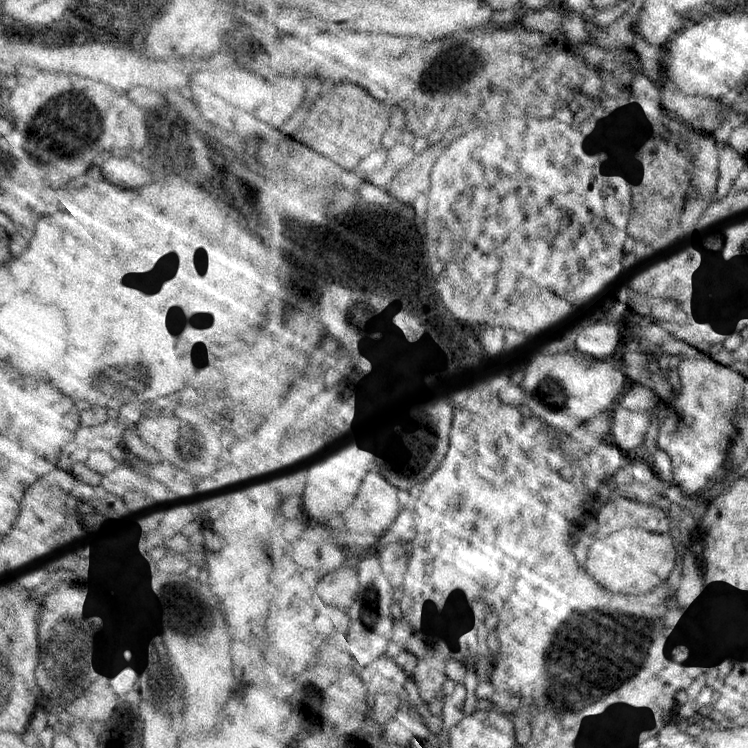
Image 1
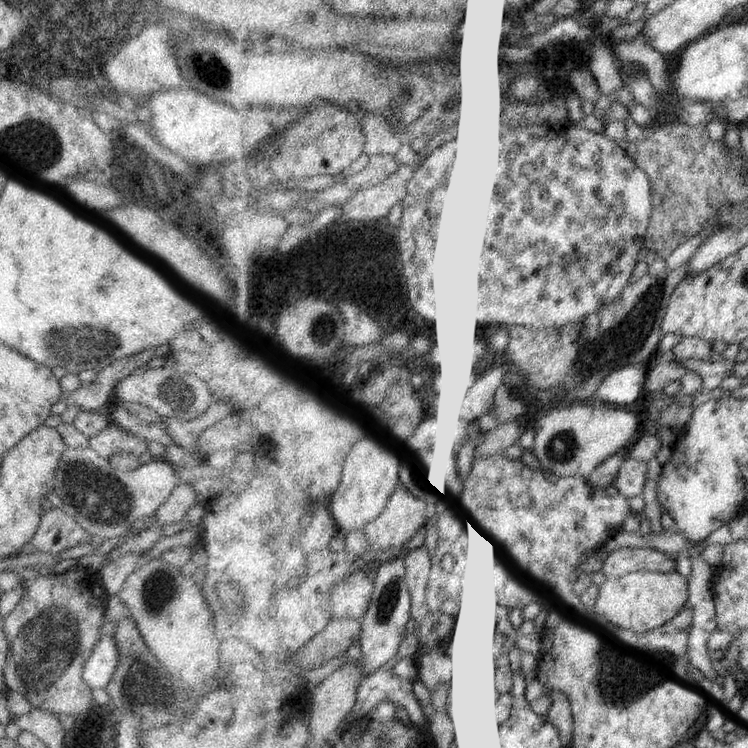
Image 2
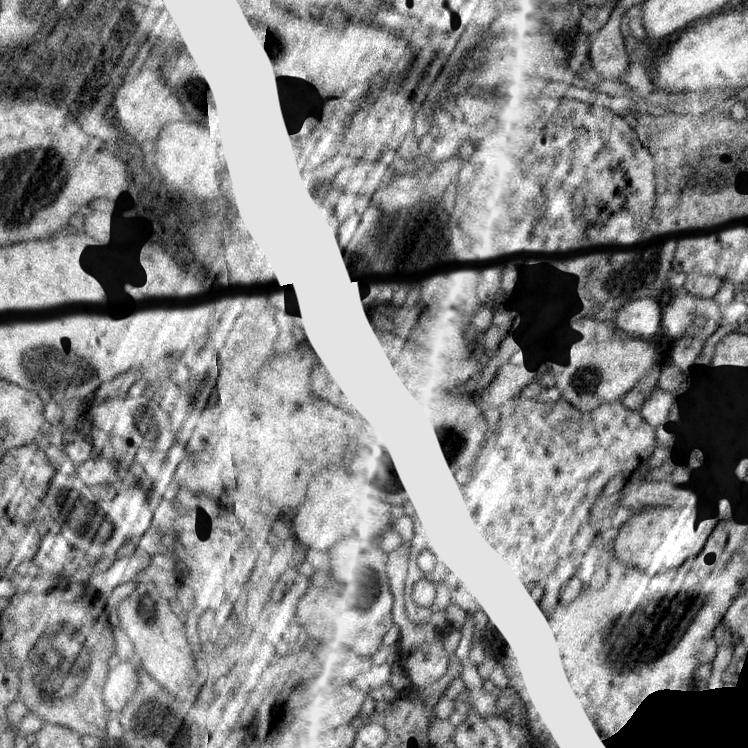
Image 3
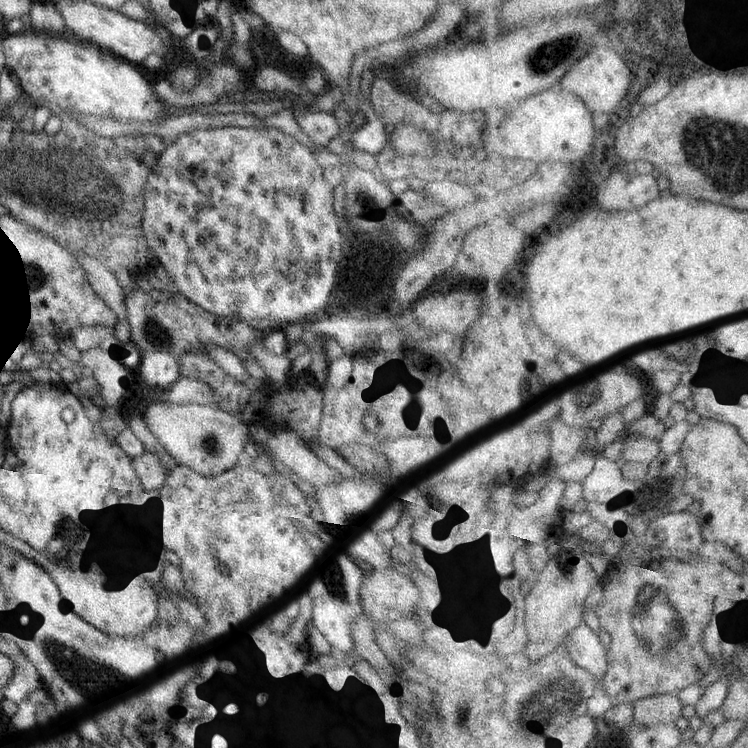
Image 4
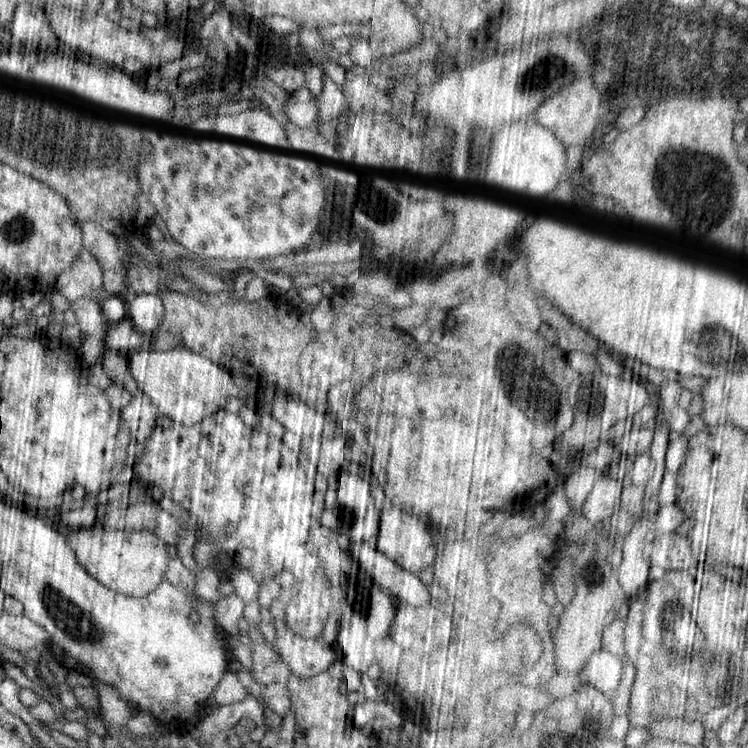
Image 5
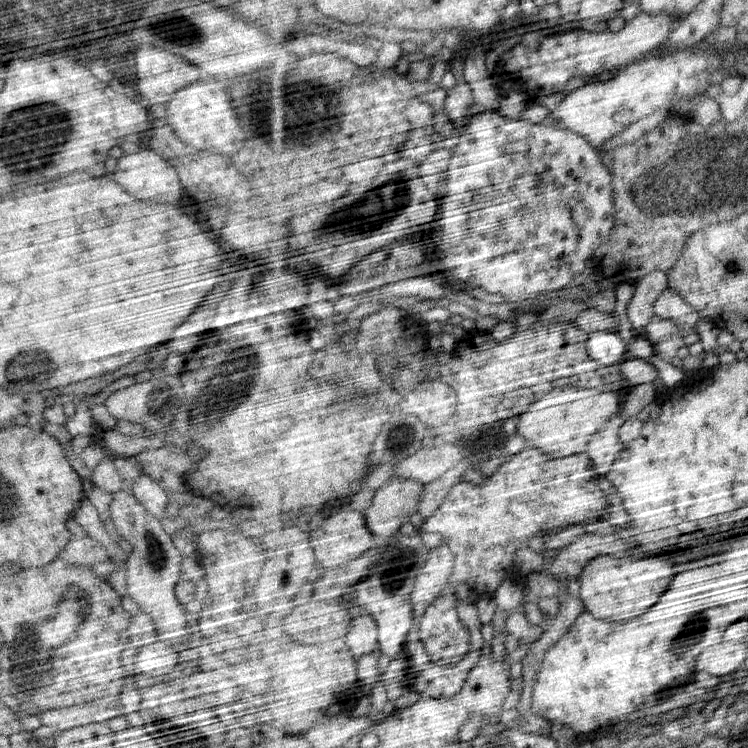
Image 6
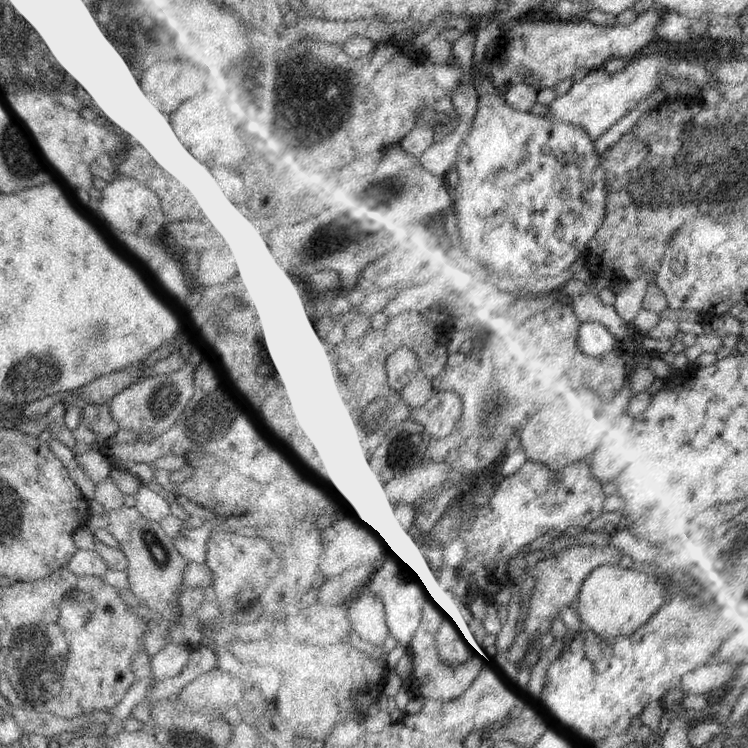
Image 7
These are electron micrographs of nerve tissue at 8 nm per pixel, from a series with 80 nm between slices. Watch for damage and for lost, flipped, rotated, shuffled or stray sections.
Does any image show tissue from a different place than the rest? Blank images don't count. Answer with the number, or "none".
none

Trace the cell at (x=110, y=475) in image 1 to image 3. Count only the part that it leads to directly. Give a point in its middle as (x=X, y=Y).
(x=98, y=470)

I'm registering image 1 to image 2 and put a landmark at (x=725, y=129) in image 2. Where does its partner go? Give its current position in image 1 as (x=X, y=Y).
(x=704, y=130)

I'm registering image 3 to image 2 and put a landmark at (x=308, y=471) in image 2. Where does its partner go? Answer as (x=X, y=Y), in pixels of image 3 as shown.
(x=269, y=493)

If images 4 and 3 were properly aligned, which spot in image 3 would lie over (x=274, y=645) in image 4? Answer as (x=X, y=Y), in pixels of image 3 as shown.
(x=430, y=650)

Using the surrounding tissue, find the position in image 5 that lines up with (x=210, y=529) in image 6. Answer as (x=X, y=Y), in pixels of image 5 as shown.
(x=540, y=535)

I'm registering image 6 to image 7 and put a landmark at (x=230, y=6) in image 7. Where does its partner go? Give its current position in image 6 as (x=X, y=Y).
(x=236, y=12)

